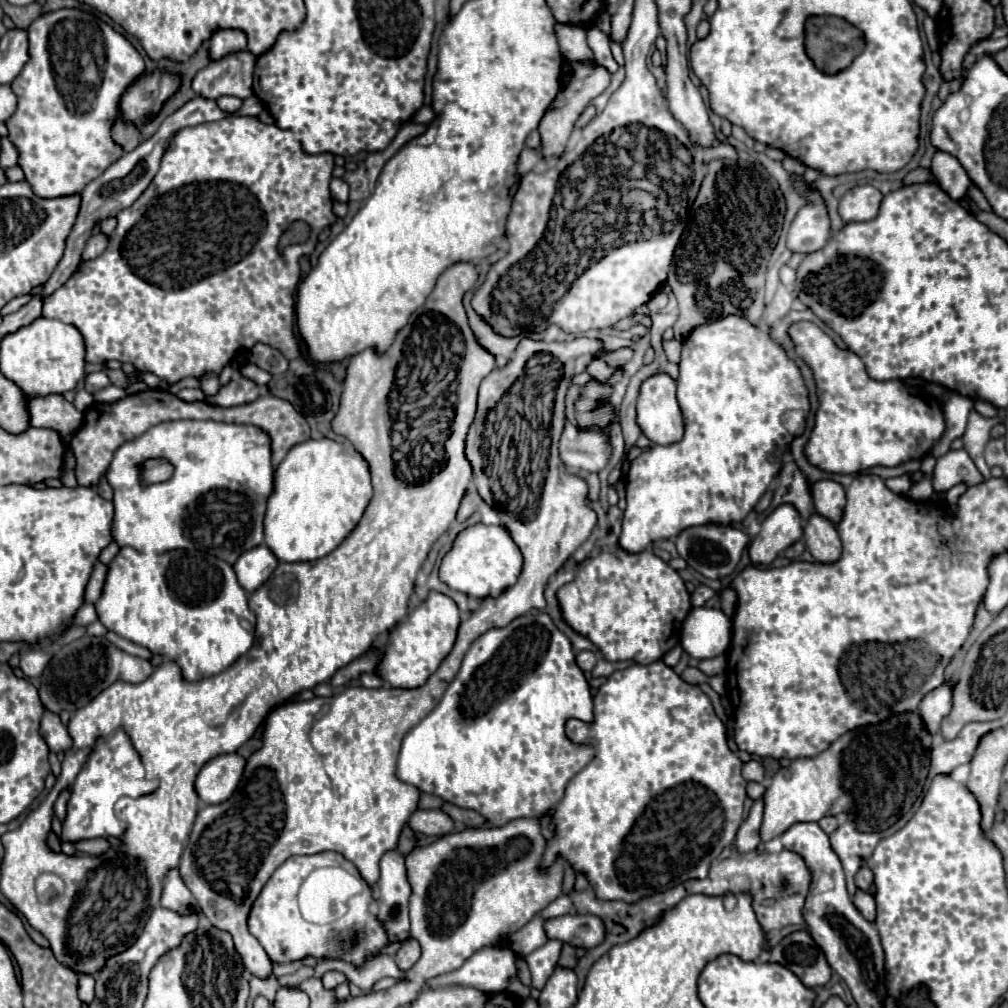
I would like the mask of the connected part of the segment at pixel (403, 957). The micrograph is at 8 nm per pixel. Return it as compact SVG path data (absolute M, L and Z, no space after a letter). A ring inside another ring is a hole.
M409 938L405 944L399 946L399 950L395 954L395 960L397 960L401 970L409 970L419 960L419 956L421 956L419 942L415 938Z

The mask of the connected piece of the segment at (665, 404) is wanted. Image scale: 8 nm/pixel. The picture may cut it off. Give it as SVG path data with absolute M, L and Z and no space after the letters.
M655 374L641 384L637 422L653 444L673 444L681 440L685 424L675 398L673 378L667 374Z

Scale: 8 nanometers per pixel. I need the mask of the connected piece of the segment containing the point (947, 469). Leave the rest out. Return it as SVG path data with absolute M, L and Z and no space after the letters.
M949 450L945 456L937 458L935 472L933 472L933 498L939 498L939 494L947 492L949 488L957 484L975 486L985 482L983 474L977 470L973 460L965 450Z

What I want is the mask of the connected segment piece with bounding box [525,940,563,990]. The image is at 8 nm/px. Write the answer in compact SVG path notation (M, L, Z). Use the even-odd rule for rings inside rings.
M549 940L547 946L537 948L535 952L531 952L525 960L529 964L531 970L531 980L533 980L533 988L541 990L545 986L545 982L549 980L549 976L553 974L559 954L561 954L561 940Z

